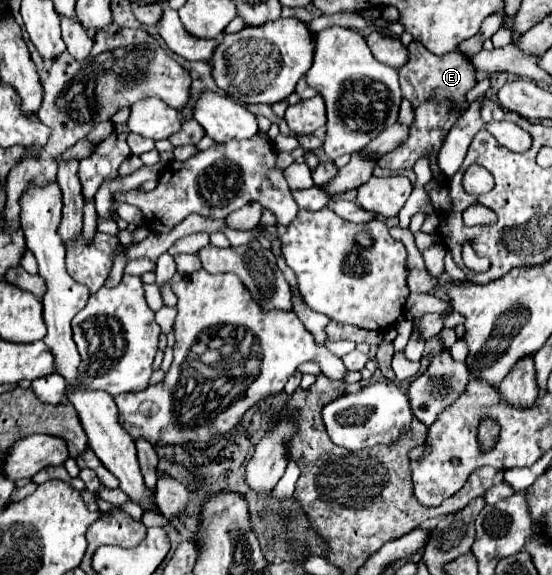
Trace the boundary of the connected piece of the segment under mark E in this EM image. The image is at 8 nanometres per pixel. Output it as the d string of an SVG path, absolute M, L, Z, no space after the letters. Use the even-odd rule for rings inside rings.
M413 41L408 46L408 51L408 63L398 70L398 76L404 99L408 99L414 107L414 123L410 125L408 139L402 145L398 145L394 151L390 151L386 157L380 157L376 165L386 169L400 169L400 167L412 169L418 159L428 157L432 181L438 183L444 179L444 175L438 169L436 157L448 131L458 121L458 117L468 109L466 93L476 85L476 69L470 63L470 59L458 51L438 57L418 41Z

